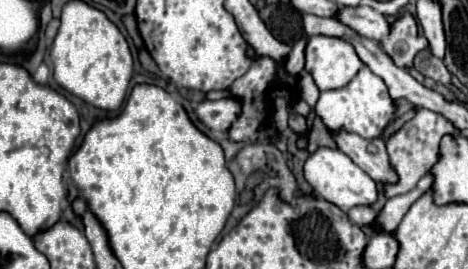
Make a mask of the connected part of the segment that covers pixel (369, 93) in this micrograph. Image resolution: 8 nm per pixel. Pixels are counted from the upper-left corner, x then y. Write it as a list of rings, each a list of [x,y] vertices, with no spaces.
[[[362,66],[360,72],[344,88],[322,92],[316,104],[316,114],[322,118],[328,130],[344,128],[348,132],[360,134],[362,138],[380,138],[384,126],[392,118],[392,112],[394,112],[394,104],[384,80],[376,76],[368,66]]]

